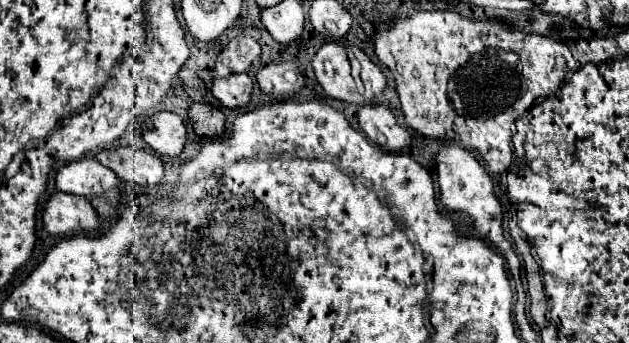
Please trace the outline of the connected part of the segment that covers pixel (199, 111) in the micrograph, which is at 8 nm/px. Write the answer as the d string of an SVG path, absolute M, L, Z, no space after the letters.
M194 103L188 111L188 121L190 121L194 133L204 139L222 137L224 129L226 129L224 113L208 103Z

